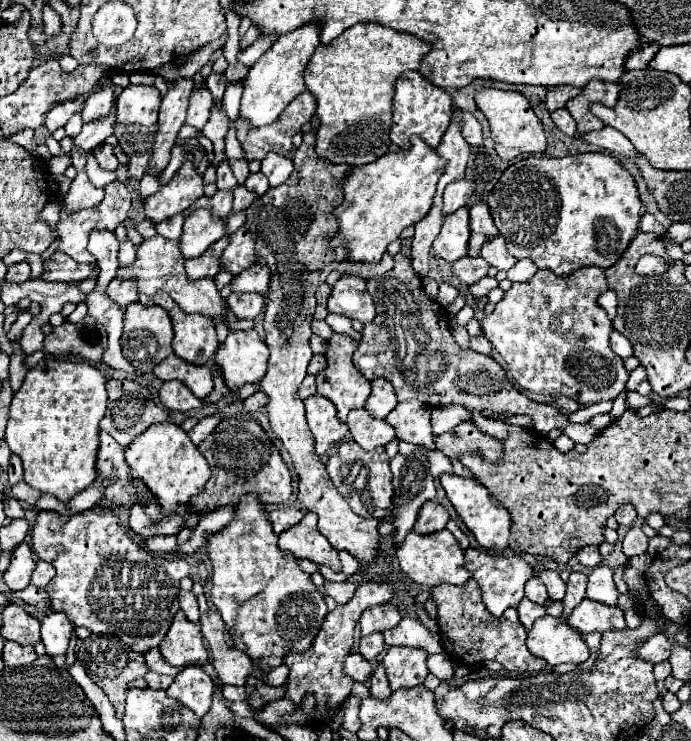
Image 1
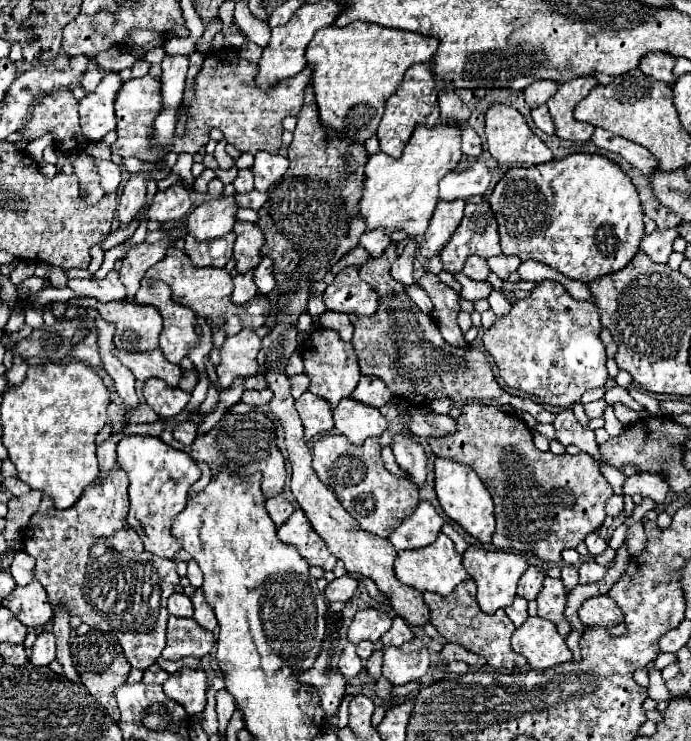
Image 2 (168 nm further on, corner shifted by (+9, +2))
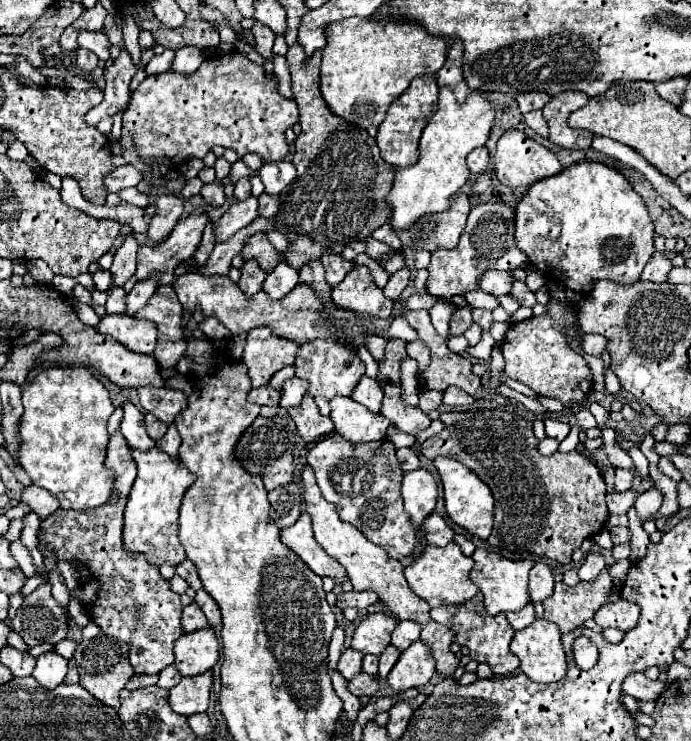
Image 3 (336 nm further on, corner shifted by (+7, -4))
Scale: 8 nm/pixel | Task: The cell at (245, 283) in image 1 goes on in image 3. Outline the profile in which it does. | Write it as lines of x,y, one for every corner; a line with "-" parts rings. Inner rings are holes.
279,262
273,272
267,274
263,282
263,292
267,292
273,300
281,300
287,292
291,292
299,282
299,272
285,262

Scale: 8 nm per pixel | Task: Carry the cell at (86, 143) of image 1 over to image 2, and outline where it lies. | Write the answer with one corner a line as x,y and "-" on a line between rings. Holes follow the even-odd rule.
107,72
95,92
87,94
79,102
79,118
81,130
91,142
99,142
107,132
115,128
115,112
113,102
121,88
123,80
119,72

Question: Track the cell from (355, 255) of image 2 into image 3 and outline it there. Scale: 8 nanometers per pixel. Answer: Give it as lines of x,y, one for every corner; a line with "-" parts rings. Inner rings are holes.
323,254
321,264
325,268
325,280
329,286
339,284
345,278
345,274
355,266
353,260
343,260
341,254

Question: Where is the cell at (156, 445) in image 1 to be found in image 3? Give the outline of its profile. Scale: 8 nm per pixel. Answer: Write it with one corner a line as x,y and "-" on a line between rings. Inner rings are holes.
151,448
147,452
131,450
131,456
139,468
135,484
127,498
125,508
125,526
123,526
123,544
127,550
139,554
143,552
149,562
153,564
181,564
187,556
185,550
177,538
179,532
179,508
181,500
187,492
187,488
193,484
195,476
181,464
181,460
175,460
167,456
165,452
159,452
159,448

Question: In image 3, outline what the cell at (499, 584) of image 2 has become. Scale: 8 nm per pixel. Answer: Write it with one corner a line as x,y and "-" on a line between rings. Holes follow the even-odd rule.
477,548
477,550
475,550
473,560
475,560
475,566
473,566
473,570
469,572
469,580
471,580
473,584
477,584
479,590
483,592
487,614
497,616
497,614
501,614
501,612
515,612
515,610
521,610
521,608
529,602
527,574
529,574
531,566
535,564
533,560
513,562
513,560
501,558
501,556
495,554
495,552
487,552
487,550
483,550
483,548

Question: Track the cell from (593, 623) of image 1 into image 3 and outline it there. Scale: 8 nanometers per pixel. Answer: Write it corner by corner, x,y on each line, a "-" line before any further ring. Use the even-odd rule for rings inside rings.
625,600
603,604
603,608
599,608
593,618
601,628
617,628
621,632
629,632
639,620
639,606

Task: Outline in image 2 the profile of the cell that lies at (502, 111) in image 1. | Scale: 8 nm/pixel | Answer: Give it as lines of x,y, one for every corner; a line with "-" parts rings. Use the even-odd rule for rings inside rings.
495,104
487,110
487,116
485,116
485,134
487,134
487,150
489,154
505,164
505,166
535,166
535,164
545,164
545,162
551,162
553,160
553,154
551,150
545,146
545,142
541,142
533,132
531,128
527,126
525,118
511,106
507,104

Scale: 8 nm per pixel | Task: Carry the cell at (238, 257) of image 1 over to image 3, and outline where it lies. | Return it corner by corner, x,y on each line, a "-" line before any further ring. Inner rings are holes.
265,234
251,236
251,240
247,240
247,244
243,244
241,256
243,256
243,260
257,260
259,268
265,272
271,272
279,262
279,252
275,250
275,254
273,254
273,246
269,244

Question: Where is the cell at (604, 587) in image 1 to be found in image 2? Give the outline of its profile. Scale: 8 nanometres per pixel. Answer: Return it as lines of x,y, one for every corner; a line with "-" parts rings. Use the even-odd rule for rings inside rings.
589,558
587,562
583,562
579,566
579,582
581,584
589,584
589,582
597,582
605,576
605,568
601,564
597,564
593,558

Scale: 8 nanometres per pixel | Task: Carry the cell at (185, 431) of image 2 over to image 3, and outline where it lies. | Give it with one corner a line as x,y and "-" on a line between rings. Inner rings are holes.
171,424
169,426
169,430
167,430
167,434
157,442
157,448
159,450
163,450
163,452
167,452
169,456
177,456
177,450
179,450
179,446
181,446
181,438
179,438
179,432
177,432
177,428

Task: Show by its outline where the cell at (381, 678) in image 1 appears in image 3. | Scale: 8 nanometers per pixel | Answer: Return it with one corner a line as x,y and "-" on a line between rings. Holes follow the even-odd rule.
389,646
389,648
379,656
379,678
385,678
385,676
391,672
391,668
393,668
393,664
397,662
399,654
401,654
401,652
399,652
397,648

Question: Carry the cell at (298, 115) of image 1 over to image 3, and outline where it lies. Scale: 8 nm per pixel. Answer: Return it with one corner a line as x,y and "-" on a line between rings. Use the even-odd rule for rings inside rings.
237,51
203,60
199,70
189,76
179,76
175,72
147,76
131,96
133,98
123,112
123,128
133,136
135,152
147,166
151,166
151,158
157,164
169,160
169,168
187,158
203,158
215,144
235,150
239,158
253,152
259,154
265,162
275,162
285,158
289,152
285,130
299,120
295,100
279,94
277,76
267,76
263,66
257,66

